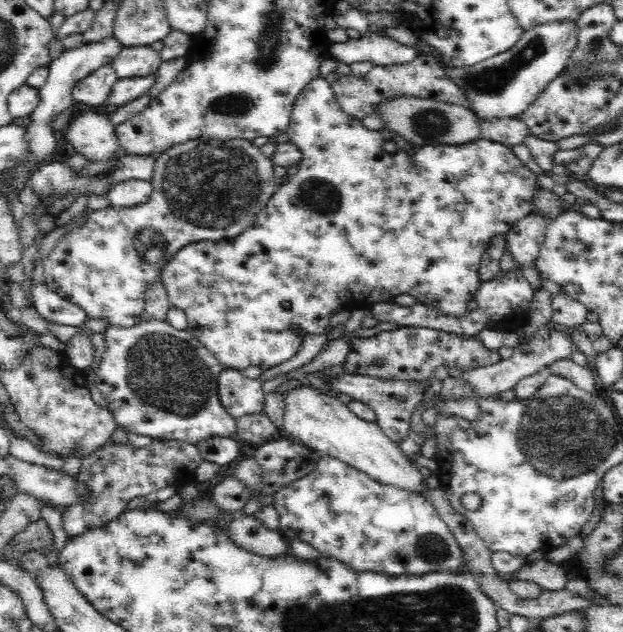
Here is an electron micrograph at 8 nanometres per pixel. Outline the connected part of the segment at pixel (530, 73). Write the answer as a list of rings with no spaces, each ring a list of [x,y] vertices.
[[[574,20],[546,22],[525,30],[520,41],[506,53],[500,53],[478,65],[472,65],[468,70],[454,70],[445,66],[445,72],[449,79],[467,95],[476,117],[517,118],[544,91],[548,83],[566,69],[568,59],[578,47],[578,35],[580,35],[580,28]]]

